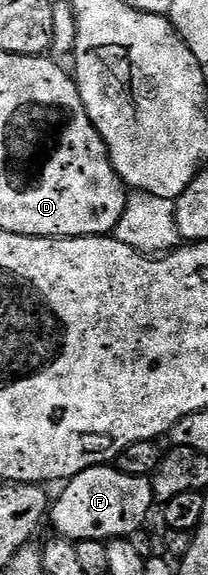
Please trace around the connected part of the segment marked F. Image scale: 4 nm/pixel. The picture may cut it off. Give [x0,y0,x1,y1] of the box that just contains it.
[48,464,150,544]

